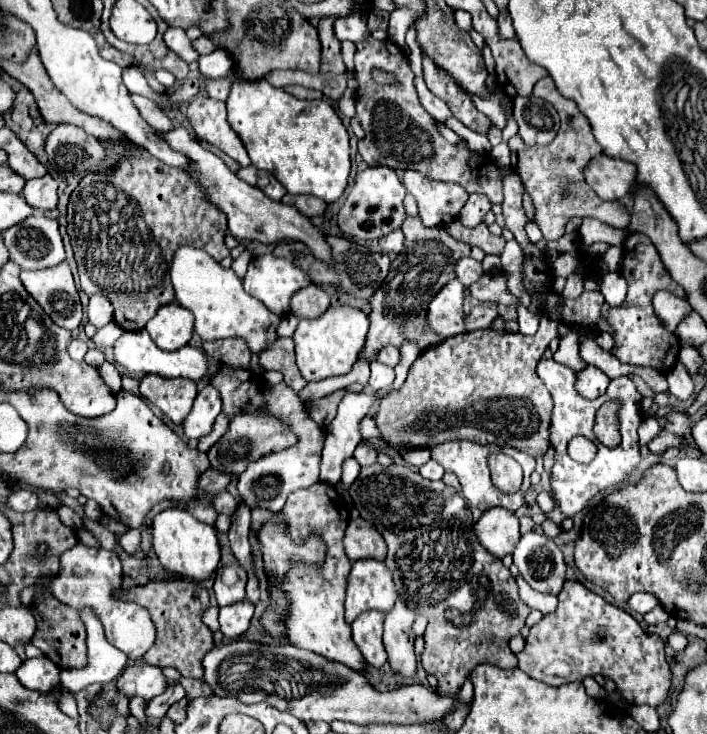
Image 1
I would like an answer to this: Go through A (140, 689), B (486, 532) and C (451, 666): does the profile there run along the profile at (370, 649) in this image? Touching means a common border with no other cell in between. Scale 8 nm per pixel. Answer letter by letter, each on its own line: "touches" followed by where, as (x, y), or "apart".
A: apart
B: apart
C: apart

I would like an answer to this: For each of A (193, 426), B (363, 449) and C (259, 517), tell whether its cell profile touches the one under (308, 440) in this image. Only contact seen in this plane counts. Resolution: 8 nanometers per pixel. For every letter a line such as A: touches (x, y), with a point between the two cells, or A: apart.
A: touches (218, 395)
B: apart
C: touches (265, 509)

